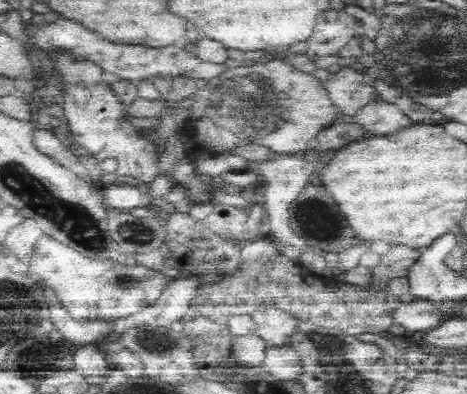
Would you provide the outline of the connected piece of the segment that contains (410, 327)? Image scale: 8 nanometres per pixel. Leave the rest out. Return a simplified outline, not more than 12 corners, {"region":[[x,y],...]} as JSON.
{"region":[[399,302],[392,323],[428,331],[443,318],[432,302]]}

